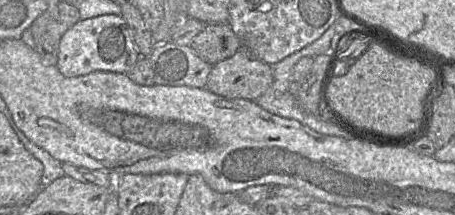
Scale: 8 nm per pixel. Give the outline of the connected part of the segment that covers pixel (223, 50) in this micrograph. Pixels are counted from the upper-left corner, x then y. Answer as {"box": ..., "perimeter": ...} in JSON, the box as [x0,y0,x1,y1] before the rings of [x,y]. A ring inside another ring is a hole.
{"box":[190,23,242,65],"perimeter":[[[211,23],[192,39],[190,47],[203,61],[214,65],[231,57],[242,44],[229,23]]]}

